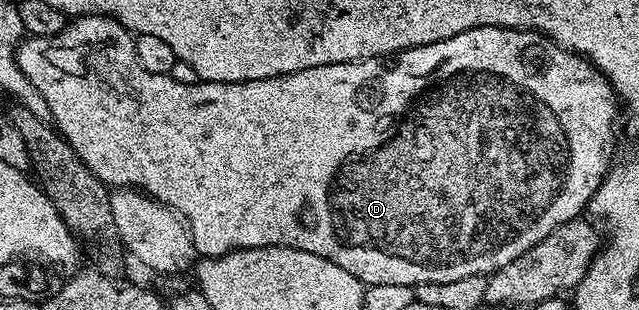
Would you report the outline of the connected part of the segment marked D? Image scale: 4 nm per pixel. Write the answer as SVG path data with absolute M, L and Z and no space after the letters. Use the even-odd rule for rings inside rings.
M78 16L57 36L28 36L21 40L16 48L16 61L22 74L26 74L28 84L36 87L37 94L44 99L47 115L54 121L60 135L76 151L78 158L90 166L92 173L113 189L134 188L144 192L183 217L201 257L225 256L227 252L237 252L240 248L266 246L310 250L310 254L318 254L318 258L326 258L334 262L334 266L350 270L350 274L365 286L454 282L454 278L497 272L518 258L518 254L542 242L550 230L577 219L587 209L614 160L608 147L616 136L618 97L611 82L583 56L561 48L530 28L482 26L462 30L462 34L454 34L454 38L442 38L426 46L393 52L390 56L314 66L294 74L233 84L213 80L183 84L174 82L170 75L150 74L150 70L138 62L133 33L112 17ZM572 152L576 152L576 176L580 179L580 188L560 188L568 176L568 159Z

